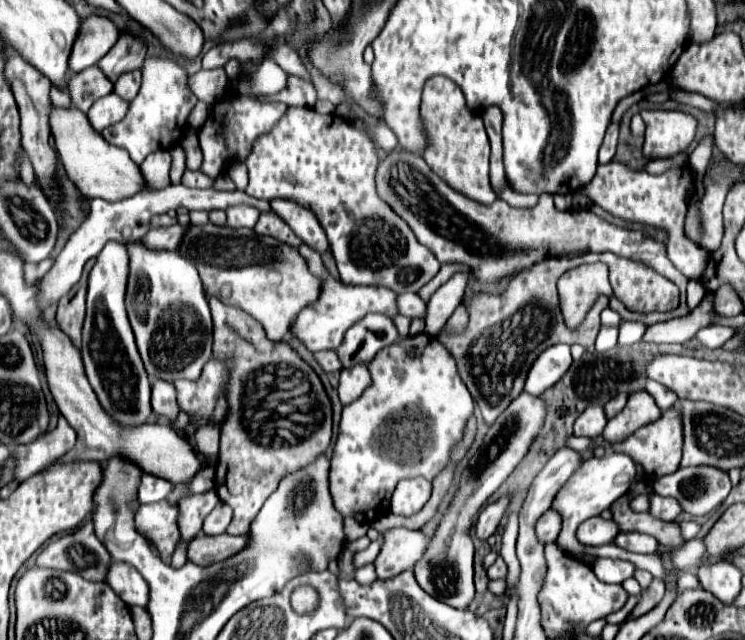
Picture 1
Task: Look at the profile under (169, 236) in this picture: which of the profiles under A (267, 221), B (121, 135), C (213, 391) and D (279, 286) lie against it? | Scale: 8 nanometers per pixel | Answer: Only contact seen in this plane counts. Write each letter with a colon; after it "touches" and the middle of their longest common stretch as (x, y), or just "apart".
A: apart
B: apart
C: apart
D: touches (181, 238)

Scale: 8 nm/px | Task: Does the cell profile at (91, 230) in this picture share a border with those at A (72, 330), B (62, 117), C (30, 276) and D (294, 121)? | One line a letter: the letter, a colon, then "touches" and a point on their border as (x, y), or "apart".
A: touches (70, 290)
B: touches (118, 199)
C: touches (45, 272)
D: touches (255, 196)

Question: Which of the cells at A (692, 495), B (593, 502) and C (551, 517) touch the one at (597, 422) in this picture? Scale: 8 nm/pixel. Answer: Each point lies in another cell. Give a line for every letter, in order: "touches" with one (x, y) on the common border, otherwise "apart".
A: apart
B: apart
C: apart

